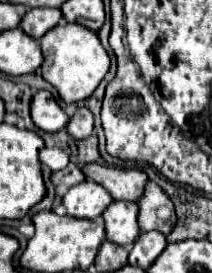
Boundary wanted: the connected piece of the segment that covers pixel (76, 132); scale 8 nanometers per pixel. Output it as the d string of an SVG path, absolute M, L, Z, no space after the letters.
M79 106L77 112L69 118L65 130L75 140L83 140L83 138L91 136L91 132L93 132L93 114L89 112L89 108L87 106Z

